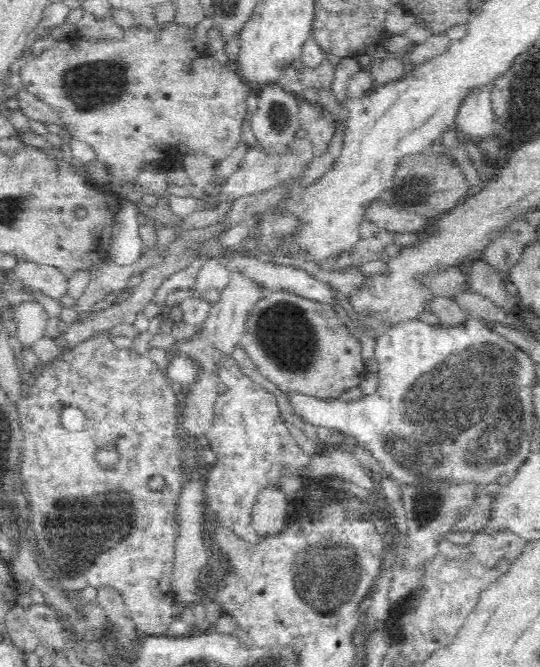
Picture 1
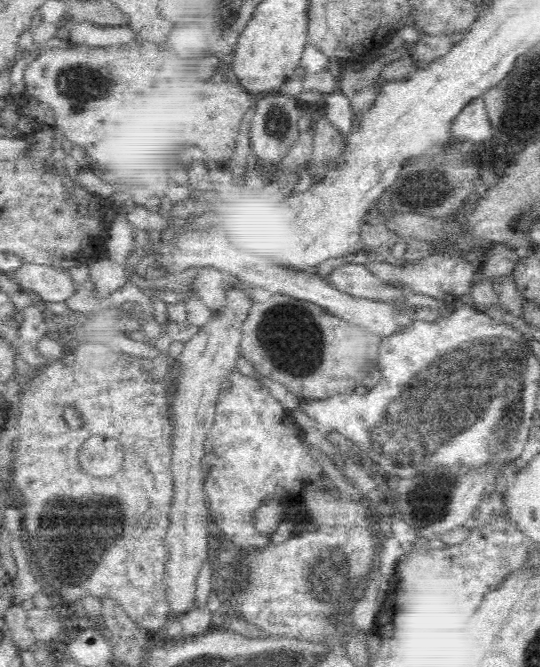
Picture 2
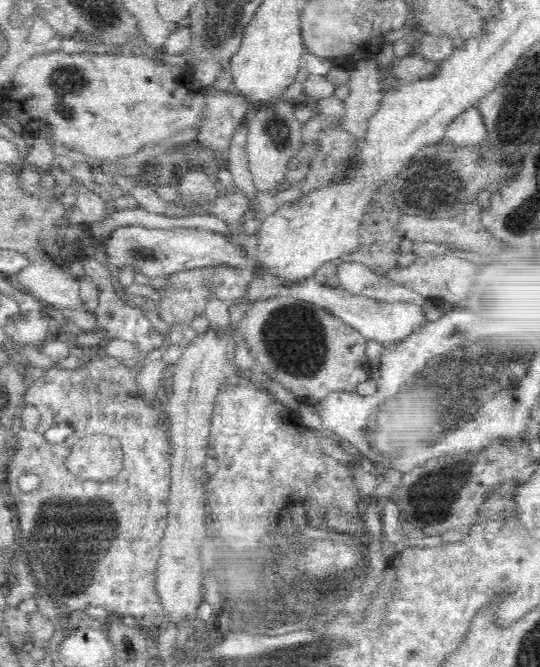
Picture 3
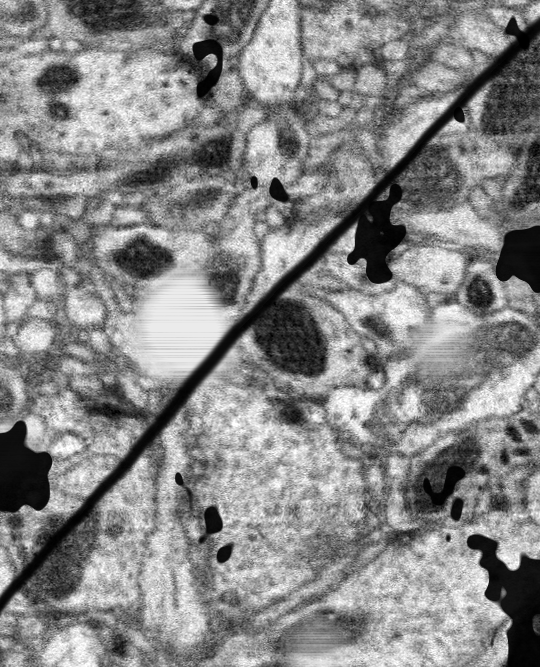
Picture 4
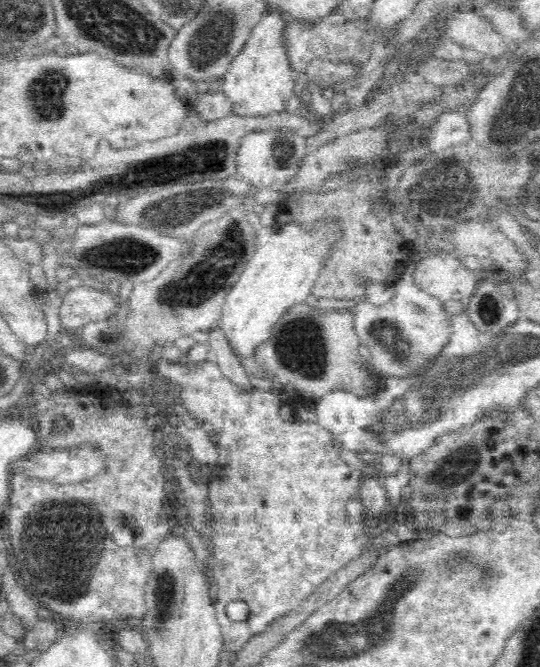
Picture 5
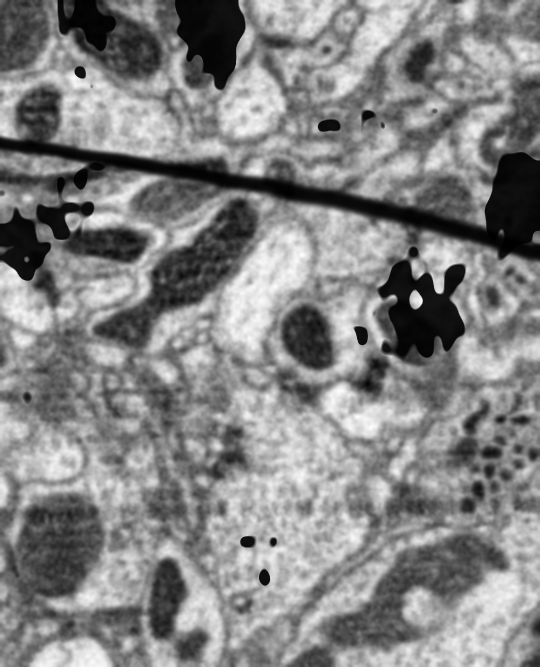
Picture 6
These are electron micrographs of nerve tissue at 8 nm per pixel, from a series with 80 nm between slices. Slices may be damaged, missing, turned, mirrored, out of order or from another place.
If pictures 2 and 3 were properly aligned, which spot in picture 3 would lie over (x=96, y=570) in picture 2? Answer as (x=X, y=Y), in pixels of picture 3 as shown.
(x=96, y=570)

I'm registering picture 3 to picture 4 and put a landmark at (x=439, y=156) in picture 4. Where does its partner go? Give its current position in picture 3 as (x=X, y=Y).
(x=451, y=168)

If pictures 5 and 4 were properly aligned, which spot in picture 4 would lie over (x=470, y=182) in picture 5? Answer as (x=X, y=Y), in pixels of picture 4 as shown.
(x=459, y=171)

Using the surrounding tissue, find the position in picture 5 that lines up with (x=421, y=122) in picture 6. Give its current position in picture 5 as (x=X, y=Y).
(x=424, y=107)

